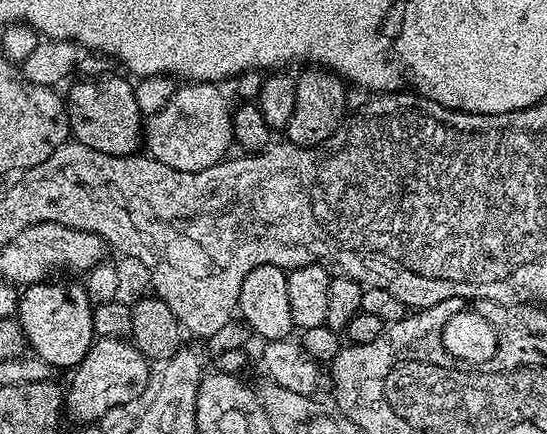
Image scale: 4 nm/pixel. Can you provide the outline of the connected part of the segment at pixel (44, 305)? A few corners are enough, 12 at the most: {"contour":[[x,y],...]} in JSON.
{"contour":[[48,280],[19,296],[34,357],[74,368],[96,339],[86,285]]}

